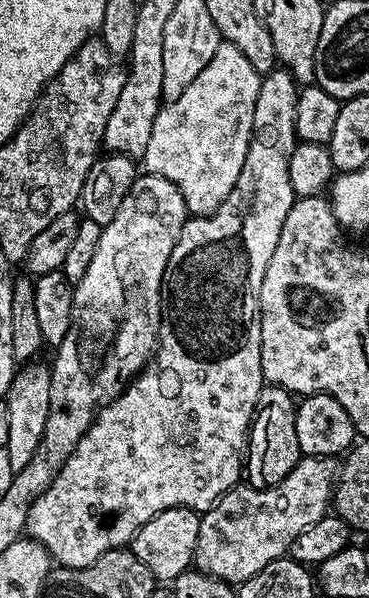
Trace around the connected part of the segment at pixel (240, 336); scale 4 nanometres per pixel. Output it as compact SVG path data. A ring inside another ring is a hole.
M276 68L262 75L257 92L249 152L245 156L245 168L241 168L241 176L237 180L233 192L229 192L227 199L220 204L214 214L188 217L185 228L181 228L181 236L177 236L173 256L169 256L169 264L163 277L165 293L163 296L163 319L159 325L159 344L155 347L151 361L143 367L142 374L136 374L108 406L100 409L83 439L75 446L74 452L64 460L63 467L56 472L55 479L45 487L41 496L37 496L37 500L29 508L26 537L40 542L60 567L85 568L89 564L93 564L93 560L97 560L97 556L110 550L126 547L135 537L136 532L146 522L153 520L153 516L157 516L157 512L165 512L165 508L188 506L190 510L206 512L219 501L222 494L227 493L232 486L240 481L241 471L245 466L245 447L249 437L251 419L255 417L255 405L259 399L259 393L263 391L265 385L261 372L261 312L259 311L261 280L265 280L265 272L269 268L273 248L277 248L277 236L281 236L281 224L285 224L285 216L289 216L289 208L296 199L293 188L289 184L289 156L297 141L295 121L297 120L299 91L300 87L294 76L285 69Z

